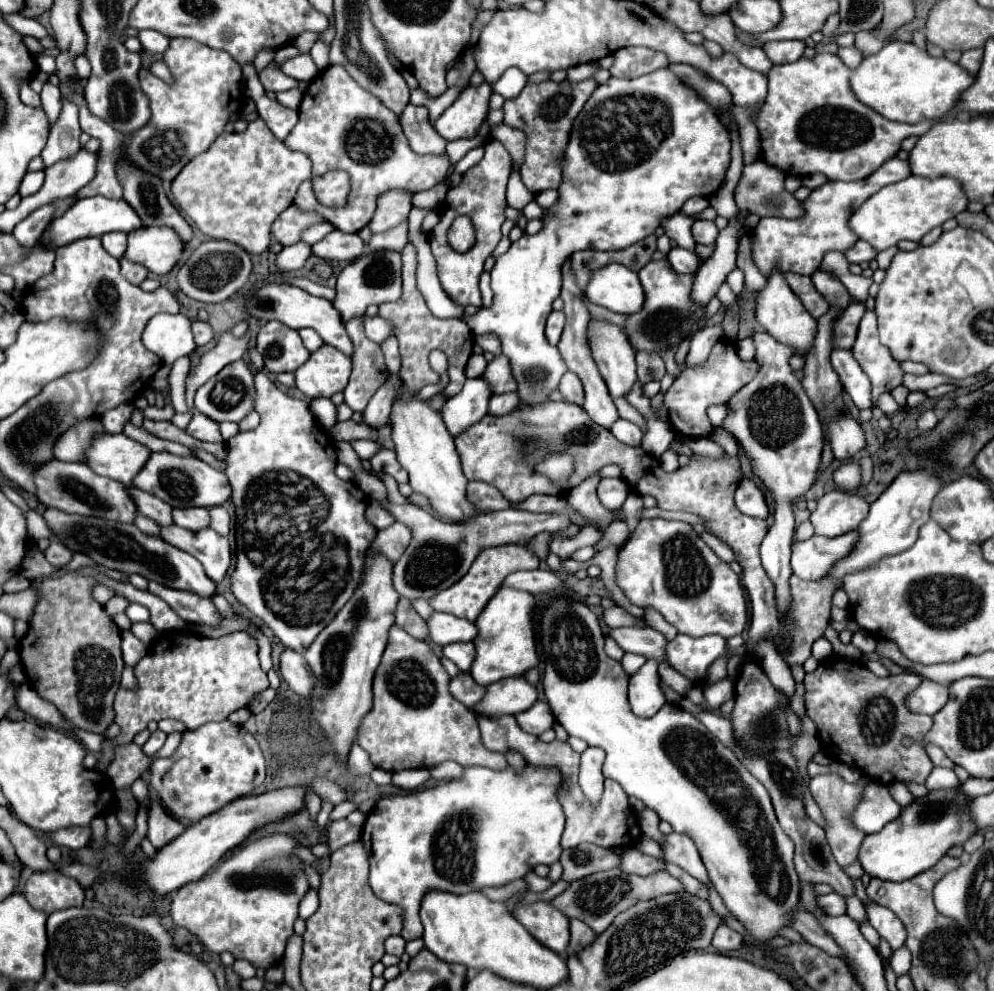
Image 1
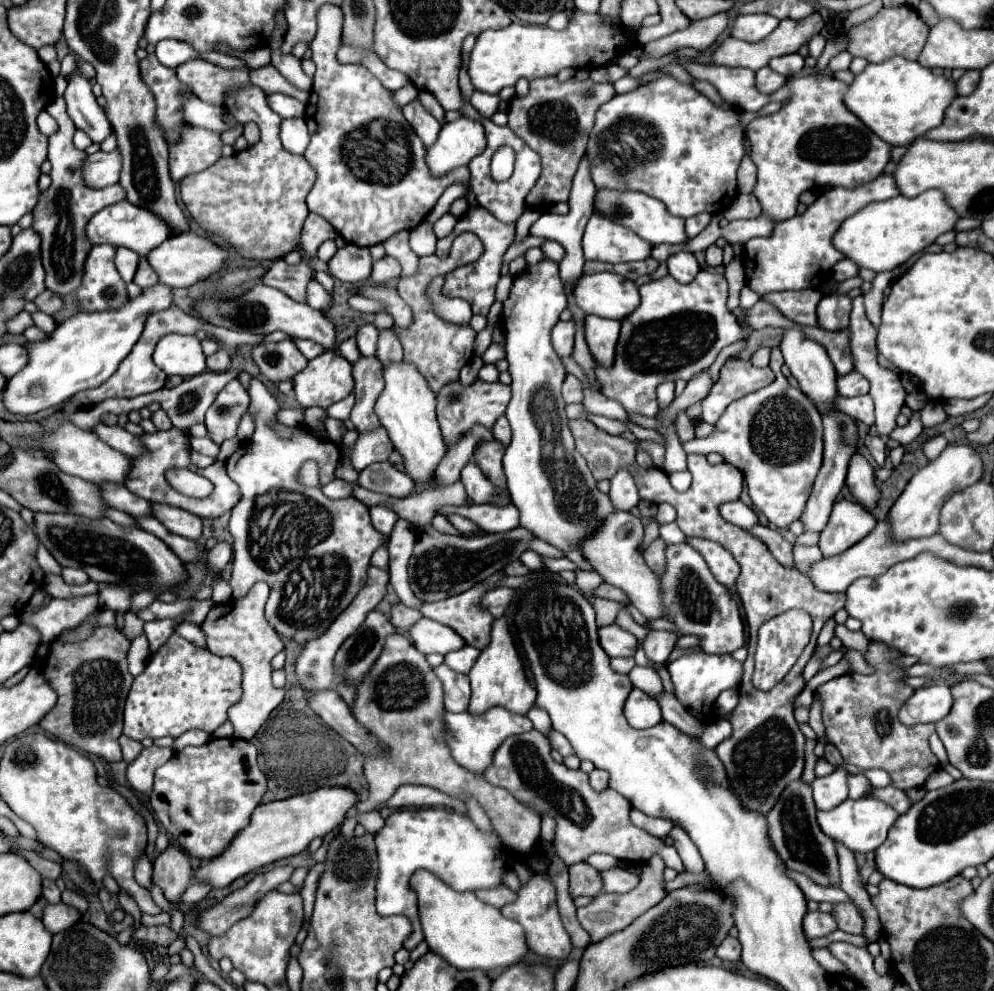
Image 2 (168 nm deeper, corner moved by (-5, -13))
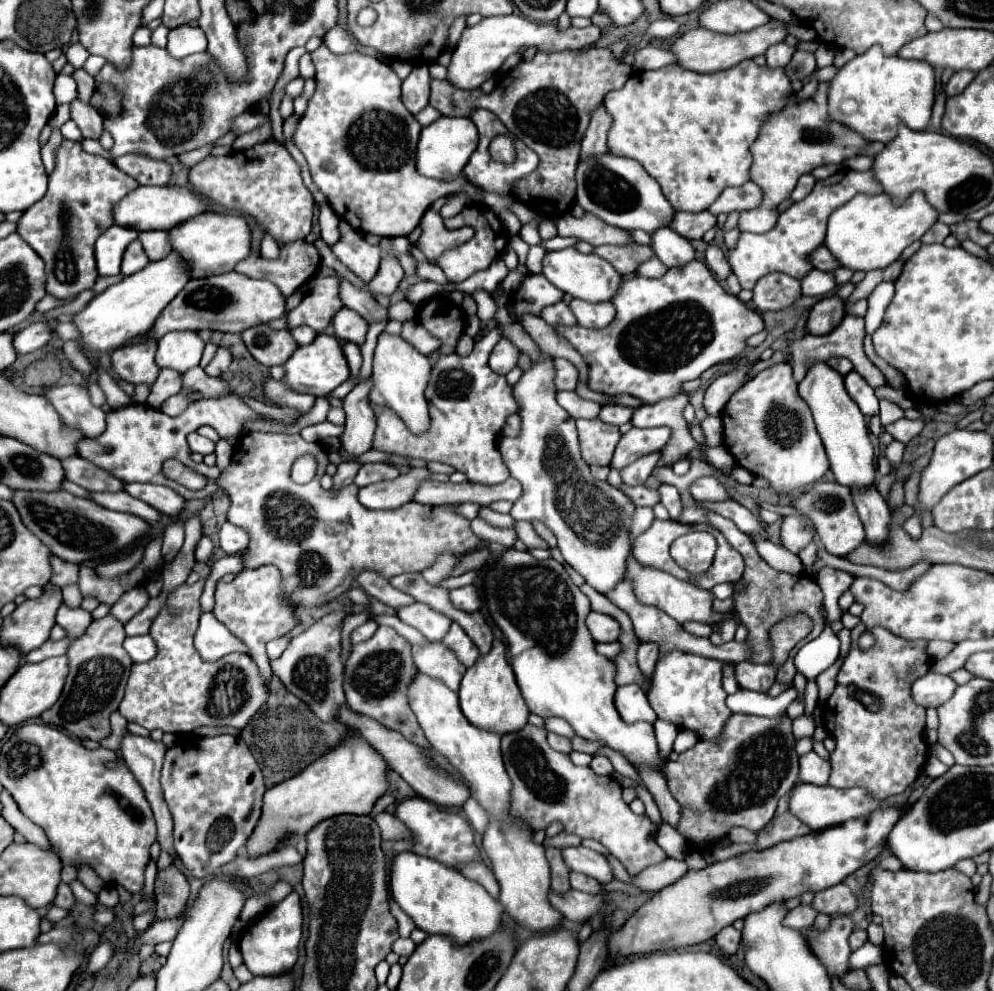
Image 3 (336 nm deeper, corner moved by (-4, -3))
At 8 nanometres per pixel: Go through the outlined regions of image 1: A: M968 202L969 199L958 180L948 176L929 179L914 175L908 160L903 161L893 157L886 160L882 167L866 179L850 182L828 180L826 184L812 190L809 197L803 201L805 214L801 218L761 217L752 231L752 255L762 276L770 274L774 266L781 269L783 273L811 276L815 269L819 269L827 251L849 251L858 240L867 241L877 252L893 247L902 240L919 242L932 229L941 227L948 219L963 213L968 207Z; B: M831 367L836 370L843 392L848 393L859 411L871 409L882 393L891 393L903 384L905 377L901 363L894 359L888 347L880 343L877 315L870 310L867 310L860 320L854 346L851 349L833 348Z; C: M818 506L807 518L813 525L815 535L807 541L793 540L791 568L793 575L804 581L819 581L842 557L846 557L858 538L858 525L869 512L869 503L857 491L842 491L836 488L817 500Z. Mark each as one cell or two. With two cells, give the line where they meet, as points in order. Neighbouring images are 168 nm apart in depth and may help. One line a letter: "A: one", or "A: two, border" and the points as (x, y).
A: two, border (913, 174), (882, 186), (849, 217), (848, 226), (859, 239)
B: two, border (851, 349), (853, 358), (868, 378), (870, 401), (873, 404)
C: two, border (856, 530), (850, 530), (844, 534), (831, 537), (815, 534)

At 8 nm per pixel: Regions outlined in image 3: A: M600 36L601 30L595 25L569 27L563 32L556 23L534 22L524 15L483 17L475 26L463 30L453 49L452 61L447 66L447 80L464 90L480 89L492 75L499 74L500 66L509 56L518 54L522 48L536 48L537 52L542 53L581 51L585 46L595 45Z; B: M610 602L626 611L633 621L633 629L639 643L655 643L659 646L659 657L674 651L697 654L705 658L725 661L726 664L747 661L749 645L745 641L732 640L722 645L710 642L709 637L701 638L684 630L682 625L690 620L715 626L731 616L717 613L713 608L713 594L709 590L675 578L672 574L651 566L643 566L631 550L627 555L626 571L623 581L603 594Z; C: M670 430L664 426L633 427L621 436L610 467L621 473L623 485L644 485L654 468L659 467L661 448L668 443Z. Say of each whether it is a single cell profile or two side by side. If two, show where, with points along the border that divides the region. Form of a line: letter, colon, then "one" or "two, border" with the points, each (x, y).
A: one
B: two, border (623, 581), (626, 580), (630, 583), (634, 596), (640, 602), (662, 609), (681, 625)
C: two, border (658, 452), (652, 451), (641, 455), (620, 472)

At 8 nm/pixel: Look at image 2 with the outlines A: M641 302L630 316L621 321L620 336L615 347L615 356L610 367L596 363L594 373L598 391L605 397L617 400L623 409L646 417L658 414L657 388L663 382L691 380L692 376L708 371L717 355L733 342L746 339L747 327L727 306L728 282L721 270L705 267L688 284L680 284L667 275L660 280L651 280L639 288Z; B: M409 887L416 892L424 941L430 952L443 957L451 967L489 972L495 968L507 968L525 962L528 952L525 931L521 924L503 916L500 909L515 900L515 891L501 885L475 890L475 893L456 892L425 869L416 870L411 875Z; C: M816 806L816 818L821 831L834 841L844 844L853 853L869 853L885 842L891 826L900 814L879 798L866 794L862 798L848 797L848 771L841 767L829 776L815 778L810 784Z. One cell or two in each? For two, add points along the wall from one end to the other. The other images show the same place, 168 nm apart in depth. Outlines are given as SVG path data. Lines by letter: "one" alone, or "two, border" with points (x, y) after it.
A: one
B: two, border (475, 893), (480, 899), (499, 909)
C: two, border (847, 796), (842, 802), (830, 809), (816, 809)

